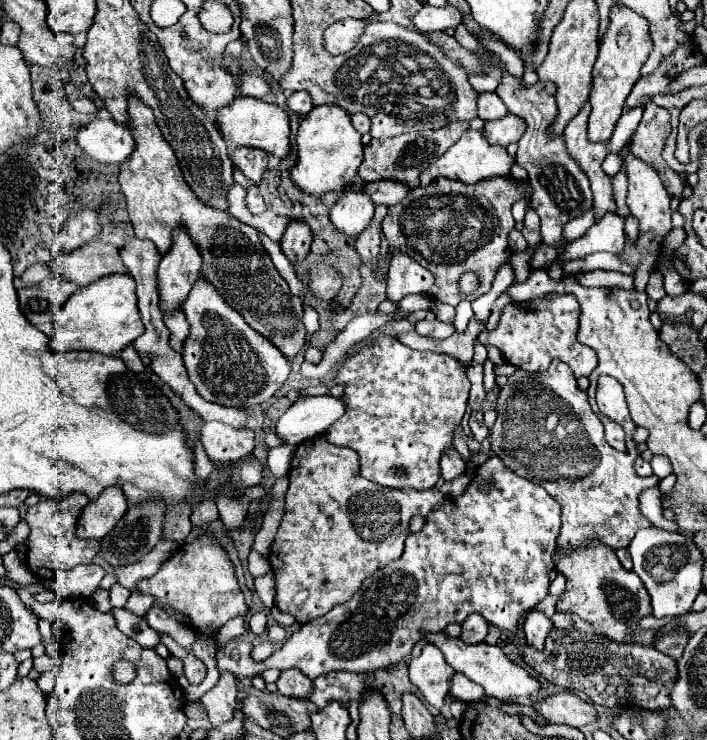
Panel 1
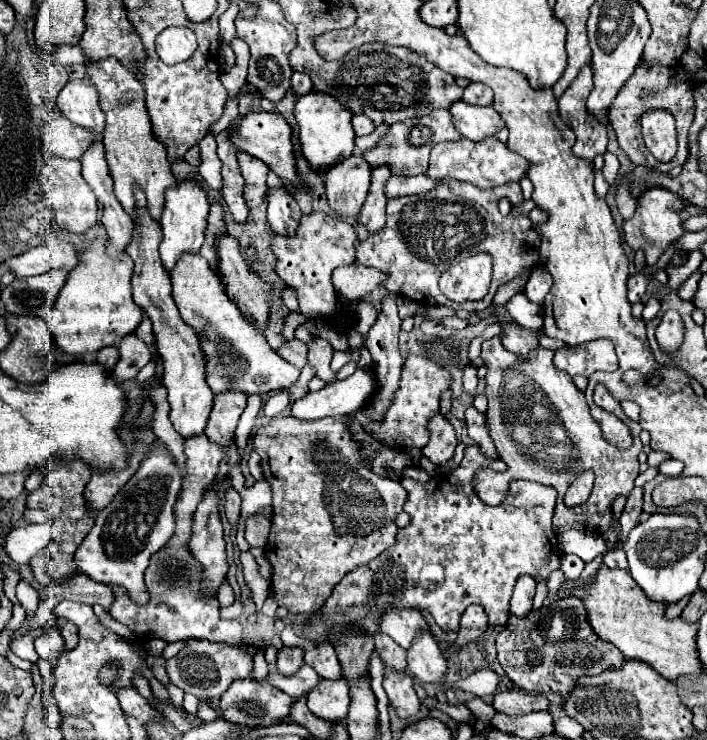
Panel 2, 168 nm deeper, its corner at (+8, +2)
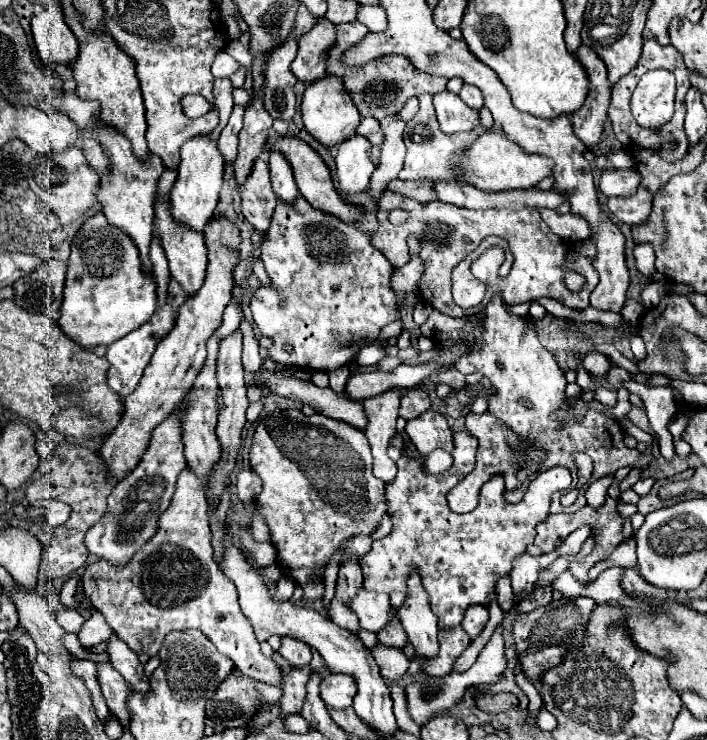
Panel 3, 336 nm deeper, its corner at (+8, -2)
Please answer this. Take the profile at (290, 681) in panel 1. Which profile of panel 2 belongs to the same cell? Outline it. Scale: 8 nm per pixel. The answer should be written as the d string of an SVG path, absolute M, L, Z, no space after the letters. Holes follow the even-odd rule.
M282 646L278 652L278 670L286 672L286 676L290 676L292 672L296 672L296 668L300 668L304 664L304 650L298 646Z

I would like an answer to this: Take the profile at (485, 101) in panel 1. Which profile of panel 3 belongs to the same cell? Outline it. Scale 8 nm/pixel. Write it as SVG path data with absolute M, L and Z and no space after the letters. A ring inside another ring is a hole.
M464 84L462 90L460 90L460 98L474 110L480 110L484 106L484 98L482 98L482 92L480 88L472 86L472 84Z

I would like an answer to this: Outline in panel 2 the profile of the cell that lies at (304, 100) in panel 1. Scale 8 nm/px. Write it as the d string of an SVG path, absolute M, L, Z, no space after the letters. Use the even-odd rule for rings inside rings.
M294 72L292 74L292 90L296 92L296 96L302 96L302 94L308 94L312 92L312 80L308 74L302 74L302 72Z

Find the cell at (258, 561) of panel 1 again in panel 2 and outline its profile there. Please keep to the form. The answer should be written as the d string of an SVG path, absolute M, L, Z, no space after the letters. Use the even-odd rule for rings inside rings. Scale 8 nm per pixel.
M248 516L246 518L246 540L250 546L266 546L270 534L270 520L264 516Z

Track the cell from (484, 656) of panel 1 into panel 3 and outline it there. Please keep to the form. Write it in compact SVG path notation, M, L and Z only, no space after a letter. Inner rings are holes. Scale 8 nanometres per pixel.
M364 588L358 592L352 604L348 604L348 608L360 618L360 626L374 634L378 634L396 618L396 612L392 612L388 594L366 592Z

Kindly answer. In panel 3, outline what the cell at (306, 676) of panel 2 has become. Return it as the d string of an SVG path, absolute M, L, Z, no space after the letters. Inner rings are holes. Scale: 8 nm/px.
M184 468L178 476L172 504L160 516L158 526L158 534L144 550L134 554L124 570L114 570L106 560L86 566L82 586L94 608L136 654L154 656L162 648L168 632L196 628L206 634L244 676L280 686L280 666L262 656L252 624L248 624L248 618L240 612L236 588L232 588L232 582L220 572L212 558L206 480L200 480L190 468Z

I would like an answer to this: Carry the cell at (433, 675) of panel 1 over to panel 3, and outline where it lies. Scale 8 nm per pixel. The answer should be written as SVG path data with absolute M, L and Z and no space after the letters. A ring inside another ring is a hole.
M418 574L408 578L408 594L404 606L398 610L402 628L414 646L416 658L430 660L438 652L438 620L430 610L428 596L420 584Z

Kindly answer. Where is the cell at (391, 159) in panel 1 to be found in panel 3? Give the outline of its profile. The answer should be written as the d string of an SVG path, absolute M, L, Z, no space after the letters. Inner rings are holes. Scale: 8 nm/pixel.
M420 94L418 100L420 100L420 110L404 128L404 142L406 142L408 152L406 152L404 168L400 170L400 180L454 180L454 174L448 170L448 160L454 154L464 152L464 148L468 148L476 140L476 136L484 132L484 128L478 126L472 132L444 134L438 128L438 120L432 108L432 96Z

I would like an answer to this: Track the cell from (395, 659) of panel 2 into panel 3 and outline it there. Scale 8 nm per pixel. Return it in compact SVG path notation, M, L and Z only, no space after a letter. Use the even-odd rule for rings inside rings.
M396 622L396 624L392 624L390 628L386 626L386 628L384 628L384 632L380 632L380 634L378 634L378 640L380 640L380 642L384 642L384 644L388 644L388 646L400 648L400 650L404 650L404 648L406 648L406 644L408 644L406 632L404 632L404 628L402 628L398 622Z

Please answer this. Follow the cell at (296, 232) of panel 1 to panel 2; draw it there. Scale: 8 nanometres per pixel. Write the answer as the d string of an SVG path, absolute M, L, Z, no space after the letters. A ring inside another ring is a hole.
M276 186L268 192L268 222L274 232L296 232L300 216L298 202L284 186Z

